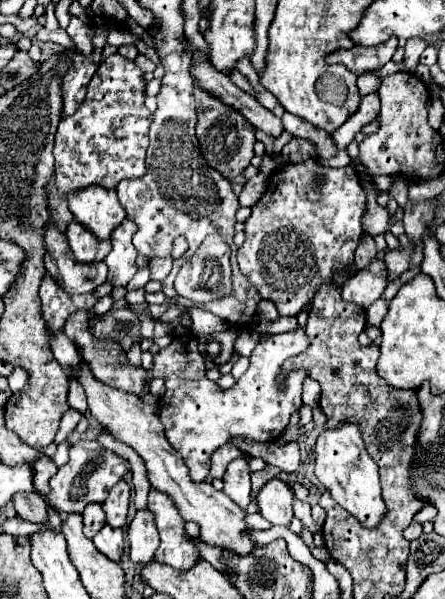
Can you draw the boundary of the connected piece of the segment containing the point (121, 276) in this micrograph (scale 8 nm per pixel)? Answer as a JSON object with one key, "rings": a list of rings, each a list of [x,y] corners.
{"rings":[[[124,220],[112,232],[112,250],[106,256],[108,266],[108,284],[126,286],[136,274],[136,248],[132,246],[132,236],[136,232],[136,224],[132,220]]]}

